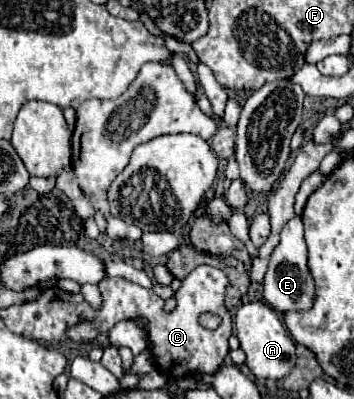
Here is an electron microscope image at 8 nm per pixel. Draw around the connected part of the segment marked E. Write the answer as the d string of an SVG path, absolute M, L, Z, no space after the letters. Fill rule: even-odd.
M297 215L285 223L285 227L281 231L281 241L271 253L269 267L267 267L267 273L263 279L263 295L265 295L265 301L279 313L305 311L313 305L315 287L313 287L311 273L307 269L305 229L303 229L303 219Z

